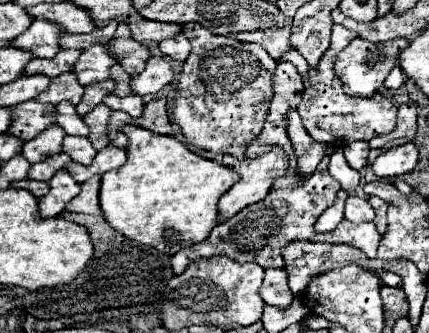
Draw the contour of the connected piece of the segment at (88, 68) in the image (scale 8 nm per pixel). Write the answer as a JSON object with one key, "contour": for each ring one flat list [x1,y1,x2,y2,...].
{"contour":[[97,44,91,46,87,50,81,52,81,58,75,62,73,72,77,74,81,86,93,84,93,82,101,82,109,78,109,68,115,64,117,60,109,54,105,44]]}

